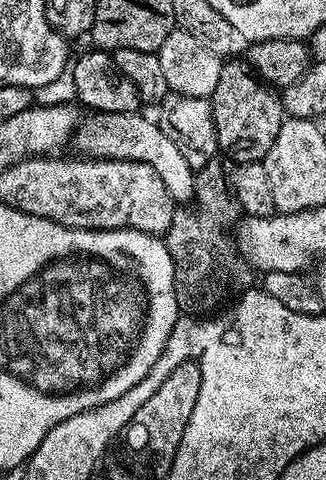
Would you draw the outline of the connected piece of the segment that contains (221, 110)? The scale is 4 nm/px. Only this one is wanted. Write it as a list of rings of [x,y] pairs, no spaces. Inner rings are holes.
[[[227,60],[223,63],[217,88],[212,92],[209,101],[220,151],[236,164],[262,162],[269,148],[273,148],[277,132],[281,132],[285,117],[282,97],[246,61]]]

